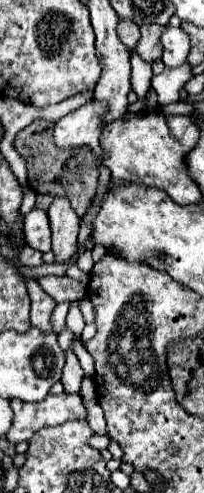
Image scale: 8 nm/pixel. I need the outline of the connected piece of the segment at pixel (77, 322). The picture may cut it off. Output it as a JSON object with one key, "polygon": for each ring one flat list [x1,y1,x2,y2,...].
{"polygon":[[72,305,70,311,68,311,68,317,66,317,66,327,70,329,70,333,72,333,74,337,78,337,78,335,82,333,84,325,86,325,86,323,84,323,84,317,82,317,80,309,78,309,76,305]]}

